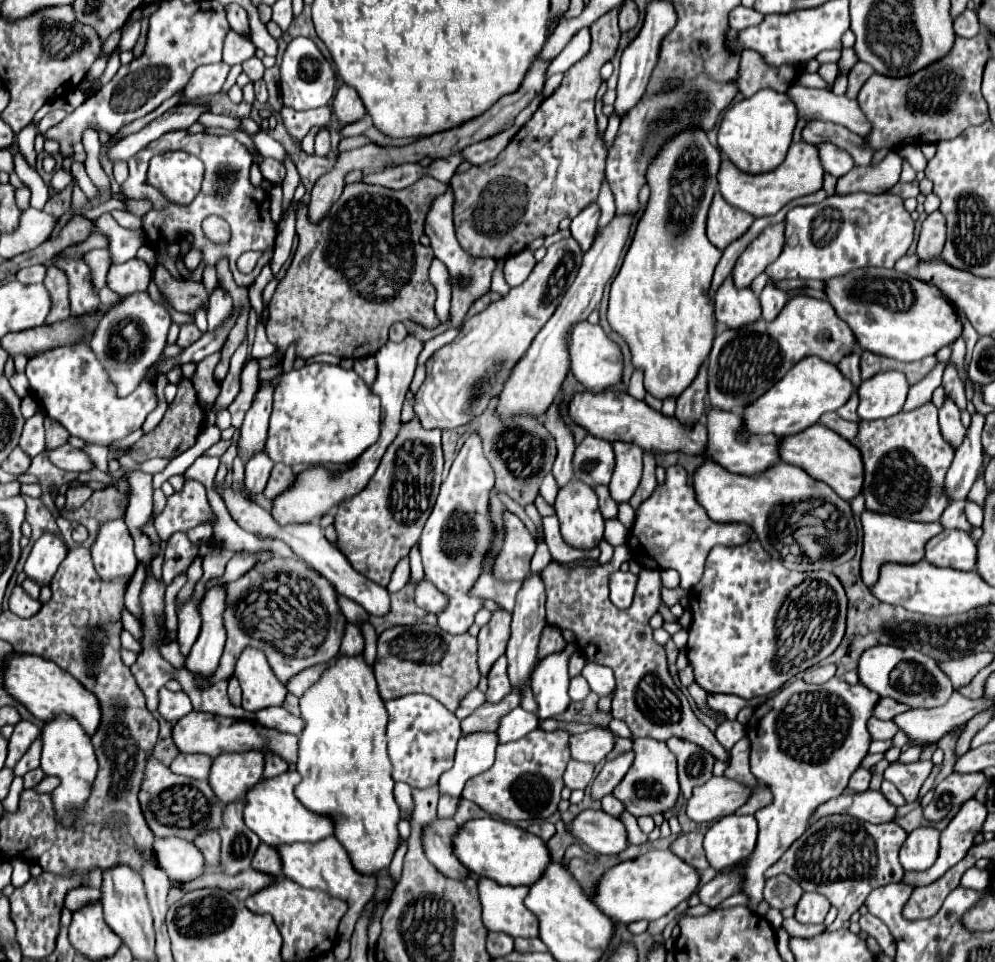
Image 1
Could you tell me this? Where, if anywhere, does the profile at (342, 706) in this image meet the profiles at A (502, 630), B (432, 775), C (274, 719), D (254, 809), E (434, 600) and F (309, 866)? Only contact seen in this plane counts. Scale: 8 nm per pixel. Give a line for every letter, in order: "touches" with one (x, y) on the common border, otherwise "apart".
A: apart
B: touches (387, 743)
C: touches (303, 724)
D: touches (309, 809)
E: apart
F: touches (349, 858)

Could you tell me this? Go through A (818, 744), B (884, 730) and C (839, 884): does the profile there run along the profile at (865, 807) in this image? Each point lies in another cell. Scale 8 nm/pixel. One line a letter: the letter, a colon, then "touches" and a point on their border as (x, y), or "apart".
A: touches (824, 803)
B: apart
C: touches (854, 817)

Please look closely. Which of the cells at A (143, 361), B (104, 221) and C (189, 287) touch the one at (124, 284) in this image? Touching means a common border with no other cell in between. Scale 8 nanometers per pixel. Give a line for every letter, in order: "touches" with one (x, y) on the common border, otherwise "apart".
A: touches (134, 292)
B: touches (124, 261)
C: touches (149, 277)

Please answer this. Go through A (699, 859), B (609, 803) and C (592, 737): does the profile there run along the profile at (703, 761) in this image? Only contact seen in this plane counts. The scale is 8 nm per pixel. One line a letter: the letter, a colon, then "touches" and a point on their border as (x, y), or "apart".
A: apart
B: apart
C: apart

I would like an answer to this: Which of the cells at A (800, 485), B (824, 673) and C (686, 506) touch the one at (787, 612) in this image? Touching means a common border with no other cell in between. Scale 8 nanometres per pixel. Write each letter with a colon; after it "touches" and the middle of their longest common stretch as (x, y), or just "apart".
A: touches (761, 545)
B: touches (811, 667)
C: touches (709, 553)

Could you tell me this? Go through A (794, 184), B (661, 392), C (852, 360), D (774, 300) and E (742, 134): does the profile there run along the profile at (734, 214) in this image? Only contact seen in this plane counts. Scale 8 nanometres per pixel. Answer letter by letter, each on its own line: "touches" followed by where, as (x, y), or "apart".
A: touches (734, 206)
B: touches (705, 225)
C: apart
D: apart
E: apart

